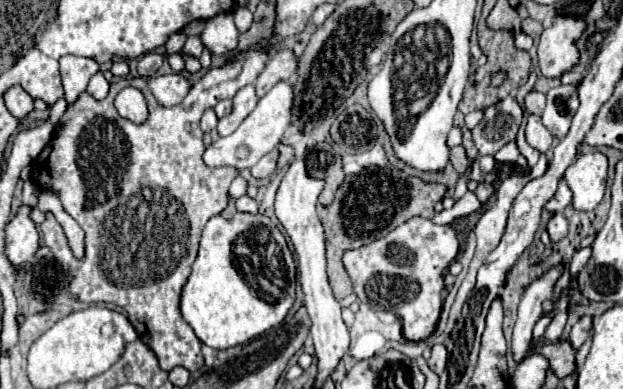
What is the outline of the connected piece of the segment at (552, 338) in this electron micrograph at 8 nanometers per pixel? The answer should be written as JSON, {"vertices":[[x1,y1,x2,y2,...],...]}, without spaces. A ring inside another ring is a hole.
{"vertices":[[562,298,560,300,560,312,554,316,554,320,550,322,550,326,546,328,546,334,544,334,544,340,548,344,556,344,560,340,560,336,564,334,564,326,566,326,566,318,568,318,566,308,568,308,568,302,566,302,566,298]]}

